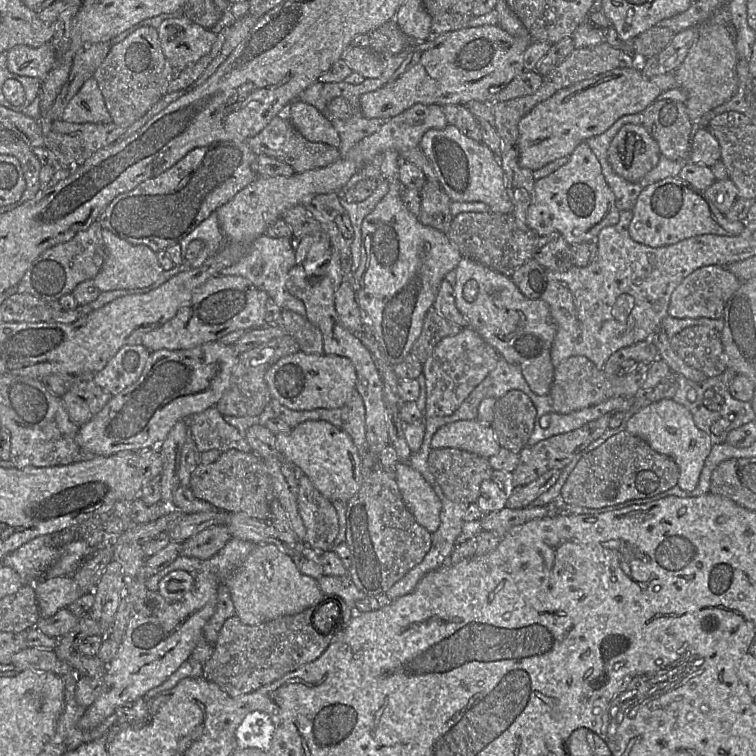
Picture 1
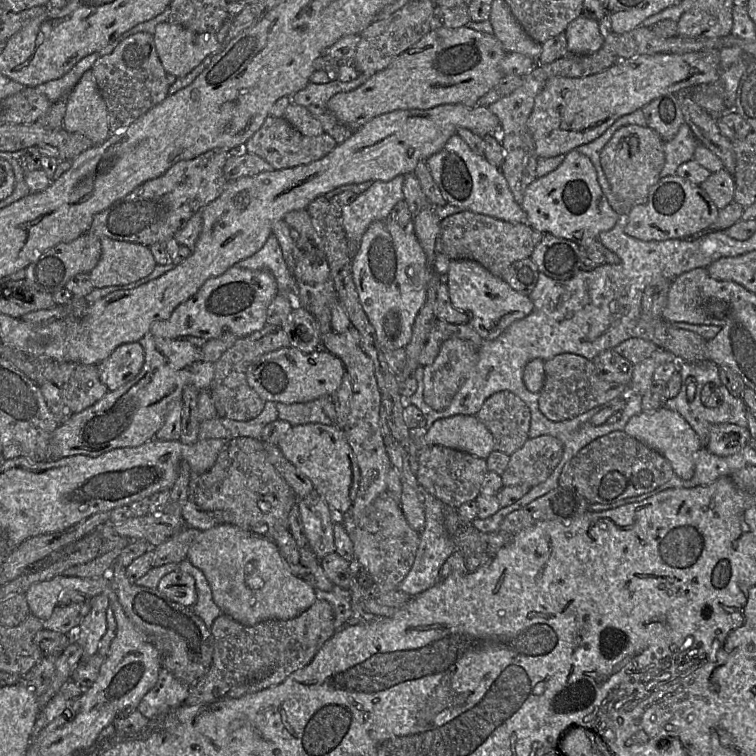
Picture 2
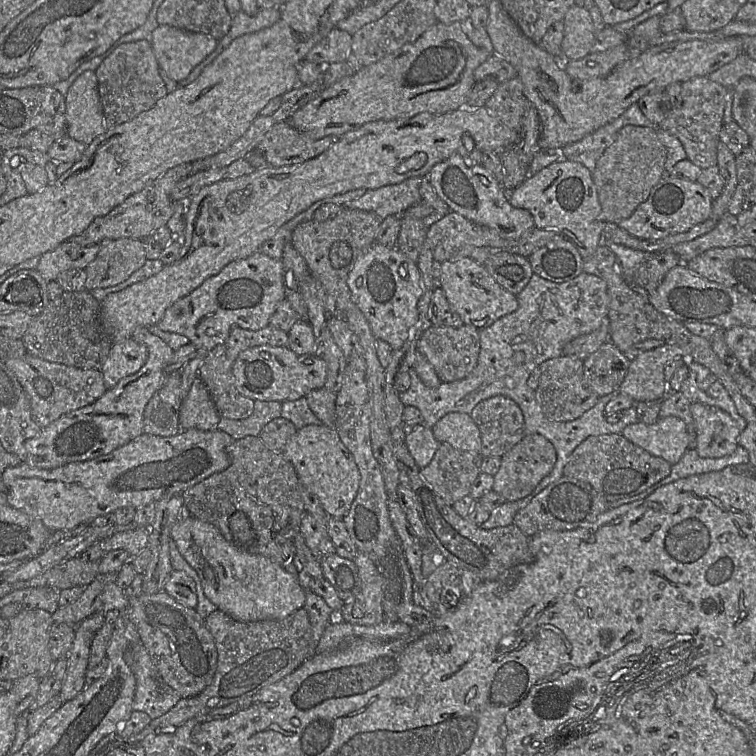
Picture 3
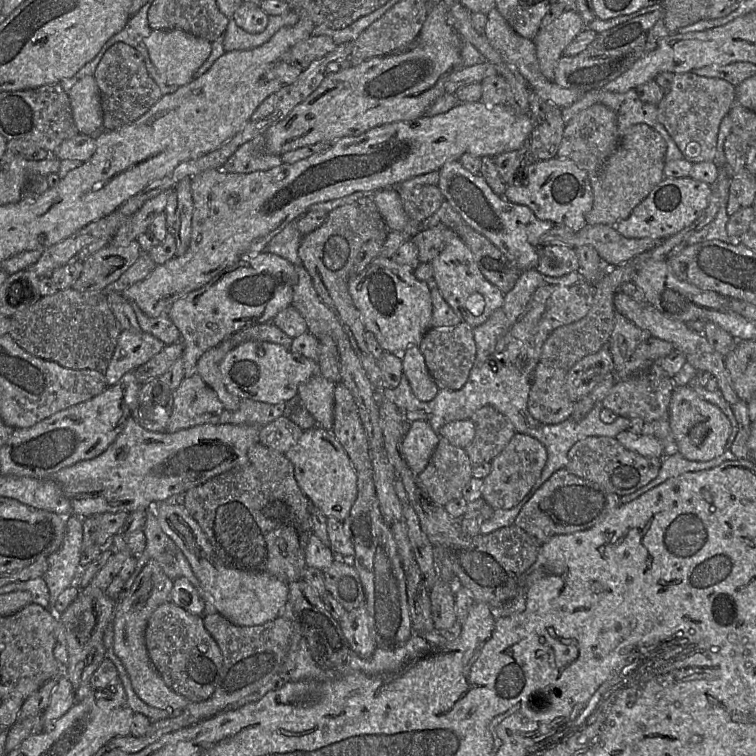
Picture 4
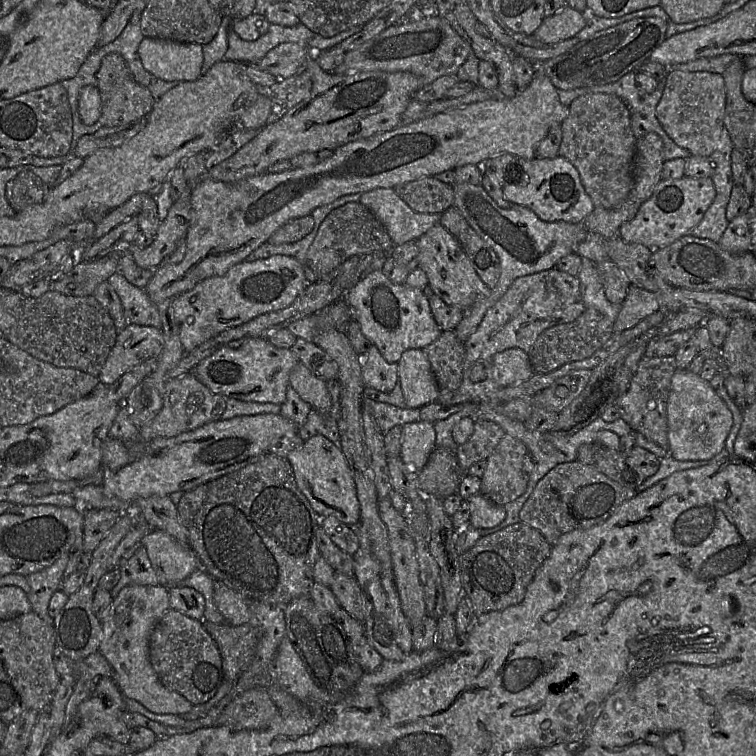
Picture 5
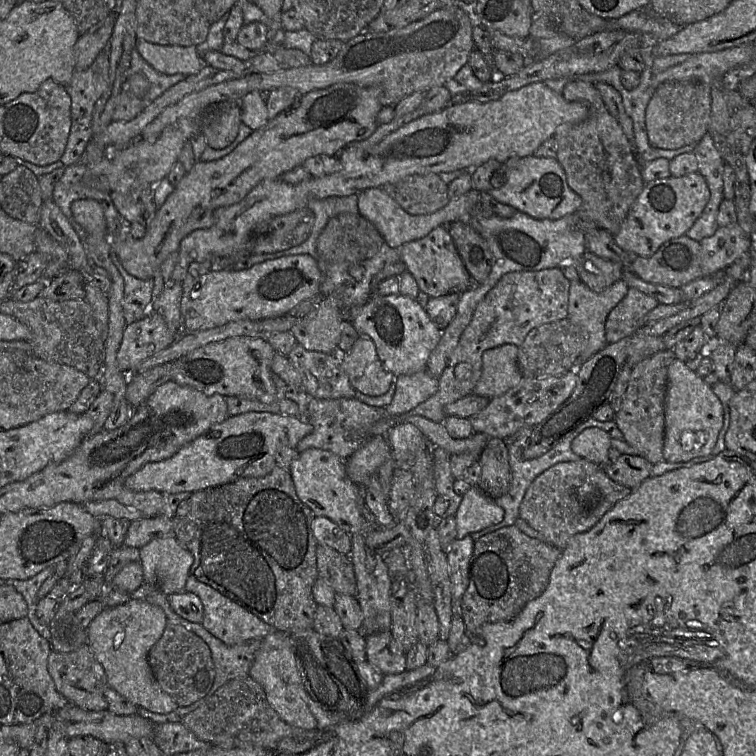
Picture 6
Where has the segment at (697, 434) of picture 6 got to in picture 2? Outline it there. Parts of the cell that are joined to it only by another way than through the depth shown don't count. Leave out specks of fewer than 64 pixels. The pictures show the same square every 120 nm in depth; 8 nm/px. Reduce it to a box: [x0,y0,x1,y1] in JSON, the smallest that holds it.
[707,423,751,456]

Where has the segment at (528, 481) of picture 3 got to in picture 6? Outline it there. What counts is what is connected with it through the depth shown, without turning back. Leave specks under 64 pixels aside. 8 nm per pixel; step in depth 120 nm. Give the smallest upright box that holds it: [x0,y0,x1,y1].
[477,438,512,499]

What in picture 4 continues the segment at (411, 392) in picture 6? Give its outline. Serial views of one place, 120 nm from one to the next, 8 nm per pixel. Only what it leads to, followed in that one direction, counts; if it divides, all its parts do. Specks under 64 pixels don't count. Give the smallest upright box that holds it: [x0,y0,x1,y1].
[401,346,440,402]

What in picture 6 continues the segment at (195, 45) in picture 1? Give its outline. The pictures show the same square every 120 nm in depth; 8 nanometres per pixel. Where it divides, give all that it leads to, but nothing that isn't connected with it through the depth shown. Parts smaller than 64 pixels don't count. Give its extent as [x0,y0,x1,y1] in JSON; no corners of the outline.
[136,39,205,74]

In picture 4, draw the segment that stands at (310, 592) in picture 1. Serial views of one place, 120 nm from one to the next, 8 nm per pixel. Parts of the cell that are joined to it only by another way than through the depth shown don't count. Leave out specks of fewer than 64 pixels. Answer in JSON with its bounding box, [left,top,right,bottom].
[152,502,289,626]

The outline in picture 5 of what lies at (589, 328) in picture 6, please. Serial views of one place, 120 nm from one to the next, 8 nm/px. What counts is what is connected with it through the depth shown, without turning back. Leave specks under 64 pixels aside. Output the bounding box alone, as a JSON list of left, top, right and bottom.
[577,258,621,322]

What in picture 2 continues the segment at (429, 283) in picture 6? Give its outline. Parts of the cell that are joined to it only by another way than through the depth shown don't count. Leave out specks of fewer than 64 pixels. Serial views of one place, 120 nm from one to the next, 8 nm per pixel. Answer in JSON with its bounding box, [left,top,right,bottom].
[447,260,534,340]

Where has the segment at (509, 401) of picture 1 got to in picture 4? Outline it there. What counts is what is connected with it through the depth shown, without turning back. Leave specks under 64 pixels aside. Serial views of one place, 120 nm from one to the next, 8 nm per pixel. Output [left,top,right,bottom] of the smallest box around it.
[464,405,516,465]

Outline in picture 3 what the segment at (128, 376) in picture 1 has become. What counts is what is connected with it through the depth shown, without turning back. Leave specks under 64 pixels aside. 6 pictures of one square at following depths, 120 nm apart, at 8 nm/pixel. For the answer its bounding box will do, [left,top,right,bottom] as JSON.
[100,338,148,390]

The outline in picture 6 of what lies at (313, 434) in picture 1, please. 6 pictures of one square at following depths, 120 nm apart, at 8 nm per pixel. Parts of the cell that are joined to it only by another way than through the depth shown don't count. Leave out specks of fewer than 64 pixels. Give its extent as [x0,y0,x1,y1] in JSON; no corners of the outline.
[290,448,365,535]

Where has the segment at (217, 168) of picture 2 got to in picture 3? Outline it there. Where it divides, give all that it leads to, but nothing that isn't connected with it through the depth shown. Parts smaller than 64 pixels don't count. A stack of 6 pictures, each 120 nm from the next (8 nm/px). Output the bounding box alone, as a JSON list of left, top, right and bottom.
[67,163,192,246]

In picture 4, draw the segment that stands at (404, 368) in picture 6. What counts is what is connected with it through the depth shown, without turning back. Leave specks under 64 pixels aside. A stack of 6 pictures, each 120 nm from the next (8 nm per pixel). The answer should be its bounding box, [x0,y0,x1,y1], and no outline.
[348,257,433,355]

